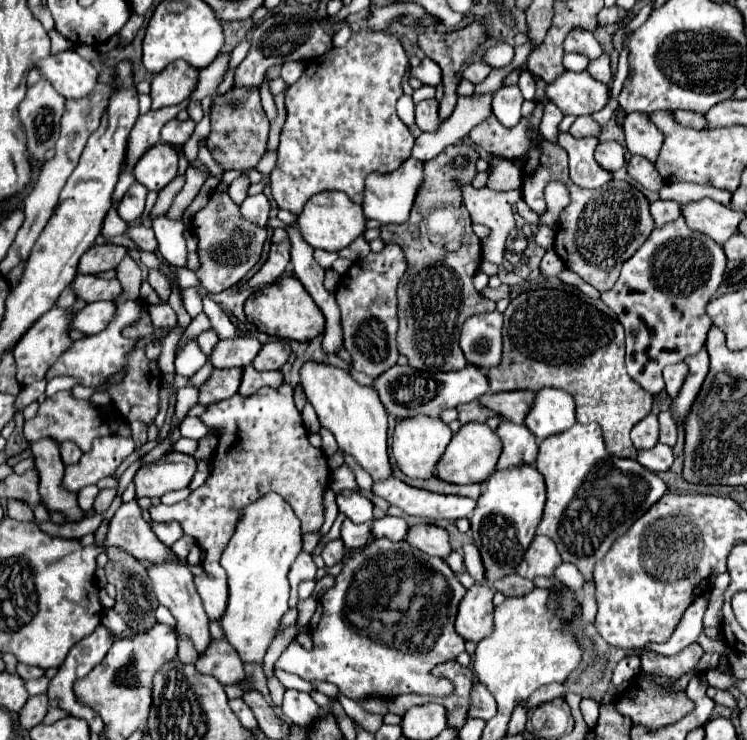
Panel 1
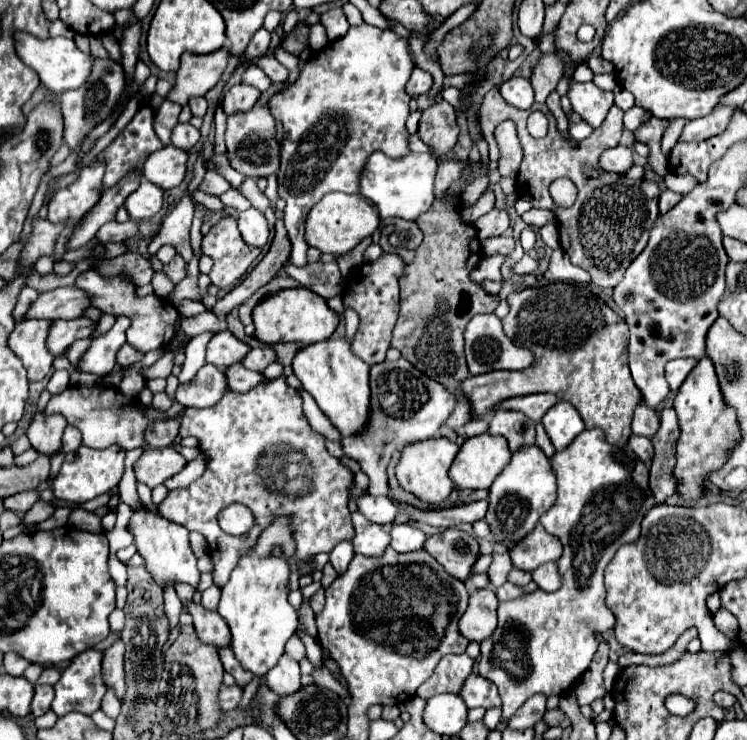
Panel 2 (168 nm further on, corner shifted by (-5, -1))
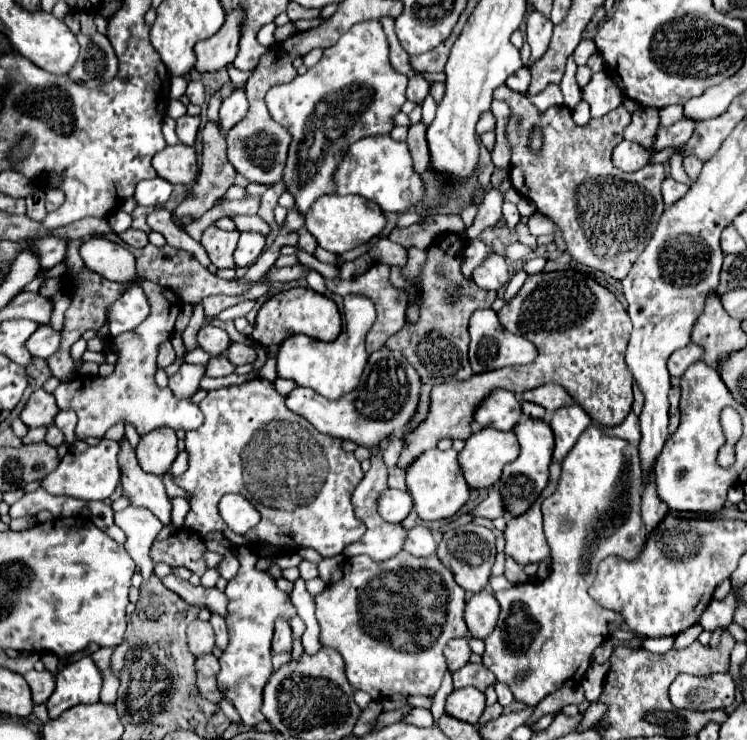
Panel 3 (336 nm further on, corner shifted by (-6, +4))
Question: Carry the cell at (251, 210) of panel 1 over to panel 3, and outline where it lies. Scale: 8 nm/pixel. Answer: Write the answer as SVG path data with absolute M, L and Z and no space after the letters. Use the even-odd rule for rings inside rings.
M241 232L241 238L239 238L239 244L237 244L237 250L235 250L235 268L245 268L245 266L251 266L259 256L261 252L265 250L265 238L261 234L255 234L255 232Z

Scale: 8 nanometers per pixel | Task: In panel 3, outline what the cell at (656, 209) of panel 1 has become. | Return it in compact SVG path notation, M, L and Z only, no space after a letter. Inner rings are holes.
M667 176L665 182L663 182L663 202L665 202L665 206L671 206L677 200L681 200L687 194L687 190L689 190L689 186L679 184L671 176Z

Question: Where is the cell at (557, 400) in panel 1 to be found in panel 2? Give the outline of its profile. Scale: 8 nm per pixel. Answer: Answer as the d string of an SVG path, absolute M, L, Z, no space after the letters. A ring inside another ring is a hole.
M562 399L548 409L548 413L542 417L542 425L556 451L566 449L574 441L574 437L584 429L584 421L580 419L574 405Z

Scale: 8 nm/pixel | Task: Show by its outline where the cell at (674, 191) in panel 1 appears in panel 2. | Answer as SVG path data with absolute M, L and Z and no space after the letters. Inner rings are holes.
M668 173L668 175L664 177L664 183L666 183L666 187L668 187L670 191L682 193L682 195L690 193L690 191L698 185L698 181L696 181L692 175L674 175L674 173Z

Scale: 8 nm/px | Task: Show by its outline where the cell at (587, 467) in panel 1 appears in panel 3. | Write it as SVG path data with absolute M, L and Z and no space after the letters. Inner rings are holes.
M591 424L591 430L579 438L575 450L563 460L563 472L559 488L549 496L541 510L545 522L545 536L551 548L551 576L543 582L527 582L521 586L511 586L507 590L495 592L495 598L501 604L501 616L497 628L485 638L483 666L487 666L497 680L507 682L513 690L517 702L527 706L537 706L543 698L557 692L563 686L573 686L581 682L585 670L591 664L593 650L603 644L611 630L611 622L623 624L619 612L611 612L597 604L589 594L589 586L595 580L597 564L607 556L619 556L623 560L635 560L645 548L645 530L641 520L641 492L643 478L639 470L639 452L627 440L603 436L597 424ZM527 672L525 680L517 682L515 676Z

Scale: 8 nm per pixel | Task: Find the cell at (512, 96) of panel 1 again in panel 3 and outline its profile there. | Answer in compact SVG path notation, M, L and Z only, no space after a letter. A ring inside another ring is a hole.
M523 66L523 68L517 70L515 74L511 74L511 78L507 78L505 84L507 84L511 90L515 90L515 92L527 92L529 82L531 82L531 74L529 74L529 70Z

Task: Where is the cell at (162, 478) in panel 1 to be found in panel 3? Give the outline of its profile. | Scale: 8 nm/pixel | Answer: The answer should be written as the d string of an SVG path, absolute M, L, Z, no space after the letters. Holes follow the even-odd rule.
M155 428L143 434L137 444L137 460L145 472L163 476L177 458L177 436L173 428Z

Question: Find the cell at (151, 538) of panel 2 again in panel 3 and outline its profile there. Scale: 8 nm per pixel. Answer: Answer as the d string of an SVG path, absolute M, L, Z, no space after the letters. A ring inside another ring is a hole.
M127 438L119 440L119 468L123 494L131 498L131 504L149 508L163 524L171 522L171 500L165 494L165 486L159 476L141 470L135 458L135 448Z

